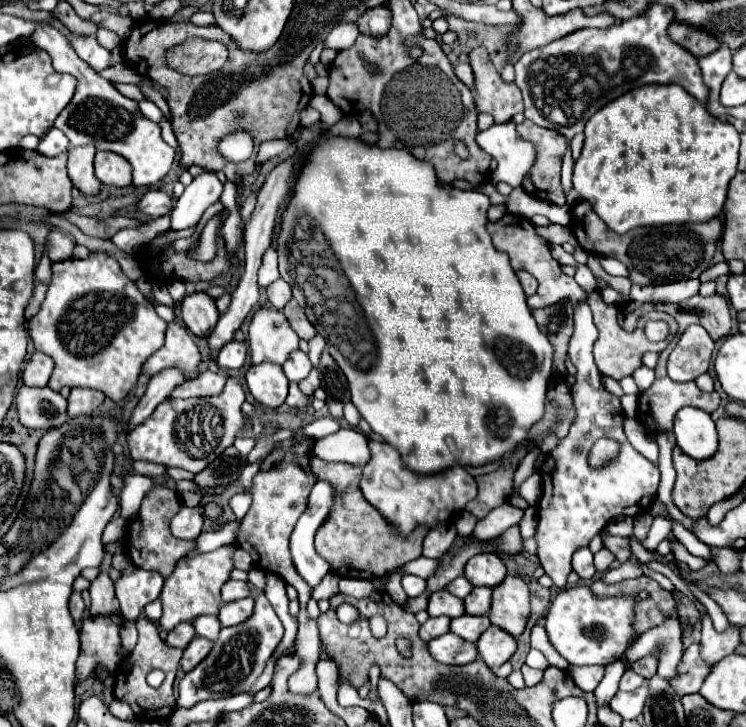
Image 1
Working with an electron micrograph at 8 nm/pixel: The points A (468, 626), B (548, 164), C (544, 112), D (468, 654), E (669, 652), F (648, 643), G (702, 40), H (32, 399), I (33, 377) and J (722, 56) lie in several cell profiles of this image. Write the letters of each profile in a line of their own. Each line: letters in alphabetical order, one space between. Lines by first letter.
A
B
C
D
E F
G
H
I
J

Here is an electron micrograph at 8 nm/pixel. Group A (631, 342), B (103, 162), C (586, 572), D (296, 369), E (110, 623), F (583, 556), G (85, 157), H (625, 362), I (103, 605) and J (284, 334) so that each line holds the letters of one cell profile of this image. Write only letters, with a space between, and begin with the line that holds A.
A H
B
C F
D
E
G
I
J

